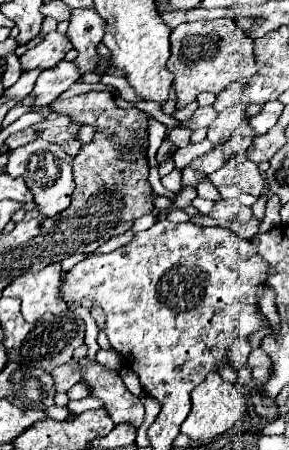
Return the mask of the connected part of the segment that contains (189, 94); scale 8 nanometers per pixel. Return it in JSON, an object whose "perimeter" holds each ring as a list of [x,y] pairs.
{"perimeter":[[[201,20],[183,22],[171,32],[171,58],[167,60],[169,72],[175,74],[177,110],[195,102],[201,92],[221,92],[231,82],[249,82],[257,72],[253,40],[245,36],[233,20]]]}

